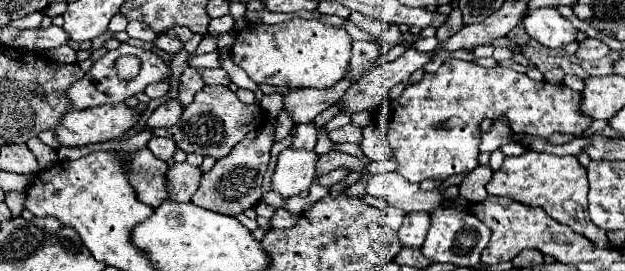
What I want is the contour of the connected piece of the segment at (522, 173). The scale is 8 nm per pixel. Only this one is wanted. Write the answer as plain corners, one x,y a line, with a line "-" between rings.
525,152
521,156
505,156
503,166
493,172
491,182
487,184
487,192
493,196
507,196
527,206
541,206
549,216
559,220
561,224
571,226
575,232
587,236
595,246
609,248
607,232
591,222
587,216
587,174
585,168
577,162
575,156
553,156
539,152

